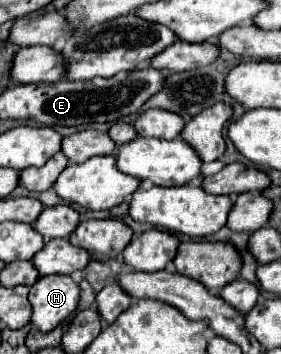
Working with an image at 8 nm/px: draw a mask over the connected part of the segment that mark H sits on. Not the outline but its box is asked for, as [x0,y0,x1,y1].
[29,276,81,332]

